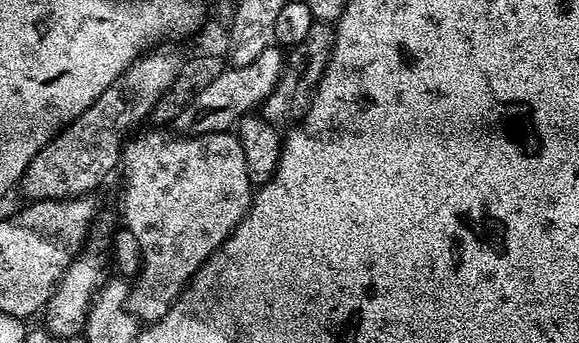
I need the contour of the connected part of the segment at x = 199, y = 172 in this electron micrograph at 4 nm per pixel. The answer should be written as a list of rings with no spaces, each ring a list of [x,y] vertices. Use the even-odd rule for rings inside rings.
[[[152,129],[145,135],[133,134],[132,140],[125,142],[122,147],[122,167],[128,170],[128,184],[124,187],[124,219],[126,228],[138,239],[138,245],[141,249],[140,272],[131,284],[128,292],[128,310],[141,324],[156,323],[171,309],[172,302],[184,292],[188,282],[196,275],[196,271],[206,260],[208,260],[215,251],[227,241],[229,233],[242,221],[242,217],[252,206],[252,197],[254,194],[254,180],[248,173],[246,157],[242,153],[242,145],[235,134],[227,131],[219,131],[213,135],[194,135],[191,137],[180,137],[184,139],[171,139],[168,135],[163,135],[163,130]]]

